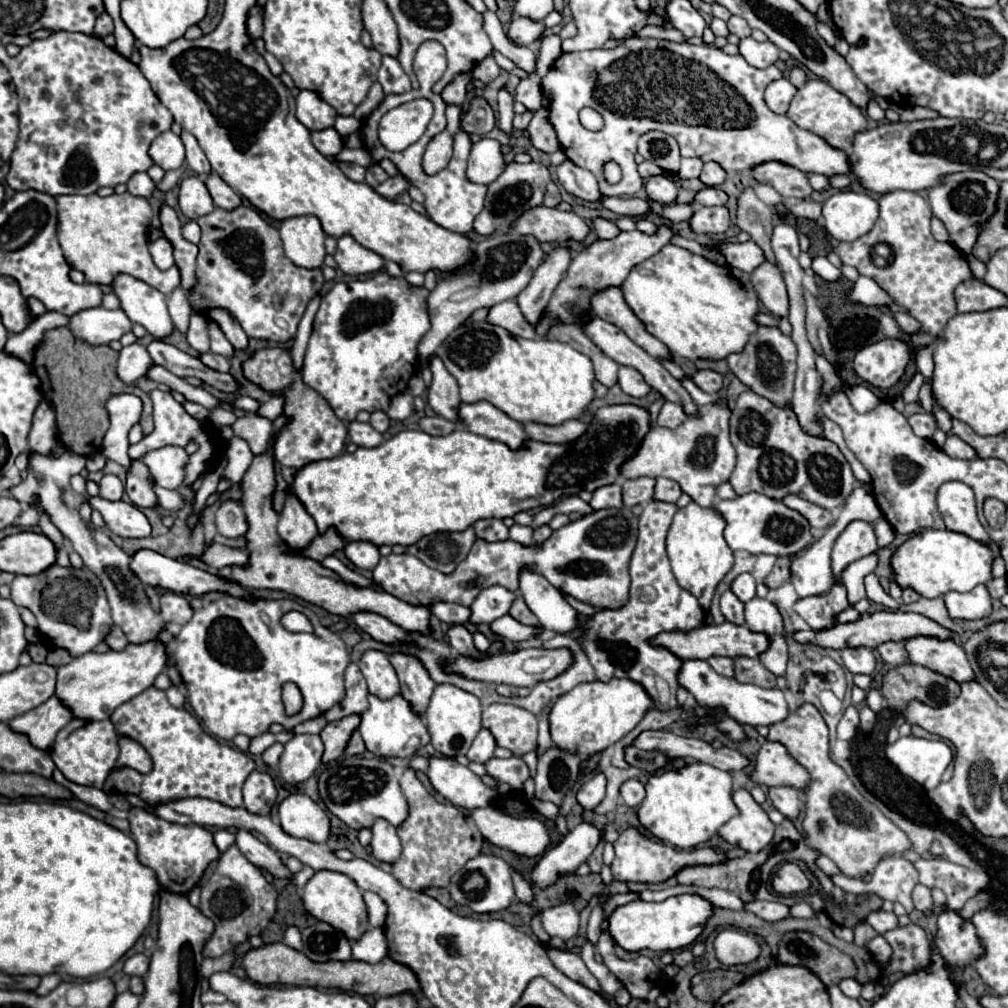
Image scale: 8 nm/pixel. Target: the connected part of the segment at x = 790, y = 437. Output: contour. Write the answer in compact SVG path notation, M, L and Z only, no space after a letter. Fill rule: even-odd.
M745 390L735 402L735 408L731 412L731 444L737 450L737 466L731 474L729 484L737 494L759 492L769 498L781 500L781 496L793 492L809 502L833 510L843 506L845 498L853 490L855 476L837 444L825 438L805 434L791 408L777 408L769 404L769 400L765 400L763 396L757 396L755 392ZM765 450L777 450L795 460L795 472L787 484L781 484L781 478L777 478L777 484L763 482L759 474L759 460Z

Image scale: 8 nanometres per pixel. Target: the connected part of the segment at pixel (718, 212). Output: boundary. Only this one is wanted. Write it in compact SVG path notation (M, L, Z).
M725 206L699 208L693 212L689 226L695 234L723 234L729 228L729 212Z

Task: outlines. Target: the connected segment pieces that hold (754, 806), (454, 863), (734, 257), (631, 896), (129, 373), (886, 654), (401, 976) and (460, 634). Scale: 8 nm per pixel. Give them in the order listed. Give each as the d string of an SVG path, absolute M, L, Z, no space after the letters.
M737 790L731 798L739 808L739 814L719 828L719 836L747 852L759 852L773 838L775 826L747 790Z
M405 768L399 782L409 804L409 816L397 828L397 834L403 842L403 852L393 864L391 874L409 890L421 892L425 888L445 888L449 886L451 876L461 870L467 860L481 852L483 836L469 810L457 808L453 804L439 804L435 796L429 794L417 780L413 768Z
M747 240L743 244L739 244L739 242L719 242L719 244L711 246L711 250L723 254L729 266L739 268L743 272L753 272L761 264L761 260L765 260L761 248L753 240Z
M629 892L629 894L613 894L613 896L609 896L609 900L605 902L605 916L609 916L609 912L613 912L613 908L623 906L623 904L627 904L627 902L635 900L635 898L639 898L635 892Z
M139 342L125 346L119 352L119 362L117 362L117 374L125 384L135 382L137 378L145 376L149 372L149 368L153 366L153 360L147 352L145 346L141 346Z
M903 642L881 644L877 650L879 650L881 658L883 658L887 664L891 664L891 666L901 666L901 664L907 664L907 662L909 662L909 654L907 654Z
M283 942L277 944L269 944L263 948L253 948L245 954L243 958L243 968L247 972L247 978L251 982L257 984L287 984L287 986L319 986L319 988L339 988L345 992L357 992L361 996L365 994L375 994L375 996L393 996L393 994L401 994L401 992L419 992L419 984L417 978L413 976L413 972L409 972L409 968L405 968L403 964L393 962L391 958L383 958L377 964L367 964L367 962L355 962L355 960L347 960L347 962L337 962L337 960L329 960L329 962L313 962L309 960L303 952L297 952L289 946L285 946Z
M453 626L453 628L449 630L449 642L451 642L451 646L453 646L459 654L463 654L463 656L473 656L473 658L481 658L481 656L483 656L481 652L475 650L473 638L471 638L471 634L467 632L465 626Z

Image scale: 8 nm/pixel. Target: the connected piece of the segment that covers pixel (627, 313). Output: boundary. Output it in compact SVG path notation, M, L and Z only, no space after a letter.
M607 288L607 290L601 290L601 292L593 294L591 306L593 306L593 312L595 312L597 318L601 318L605 322L611 322L617 328L621 328L637 346L645 348L645 352L649 352L653 358L673 360L671 350L661 340L651 336L645 330L643 322L627 306L619 288Z

